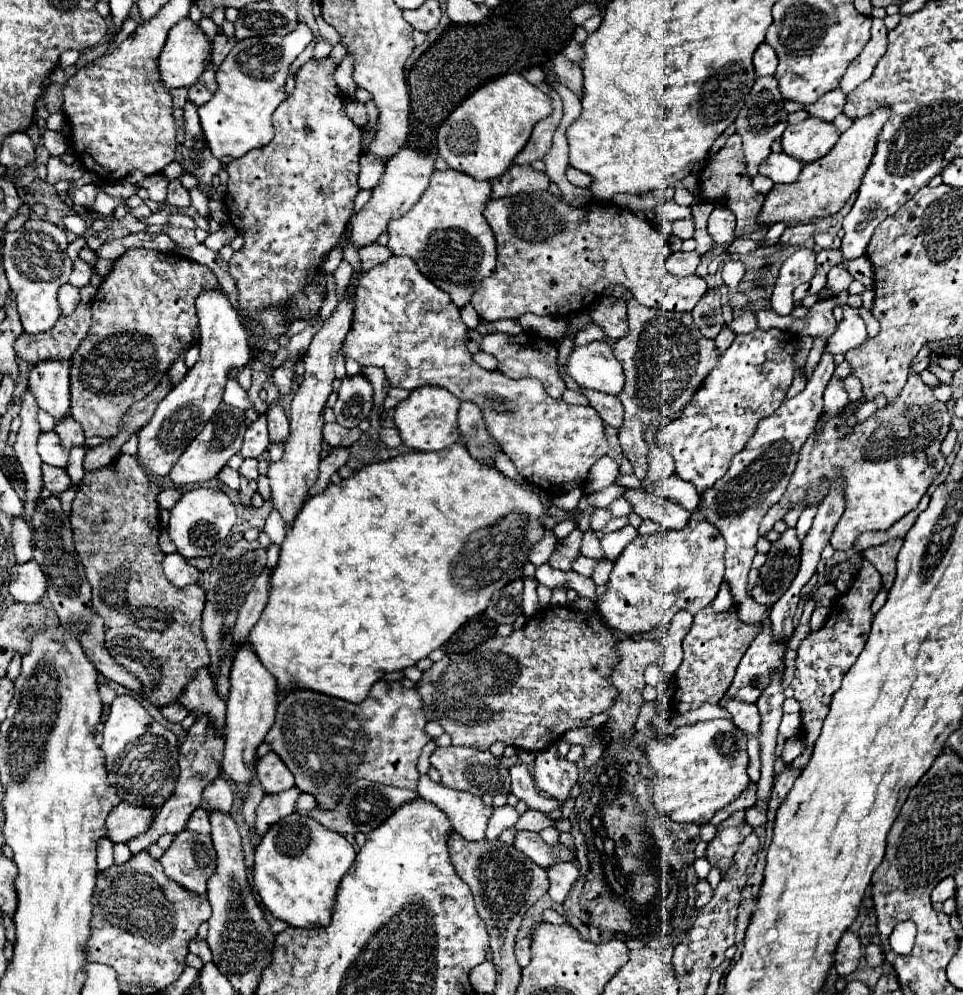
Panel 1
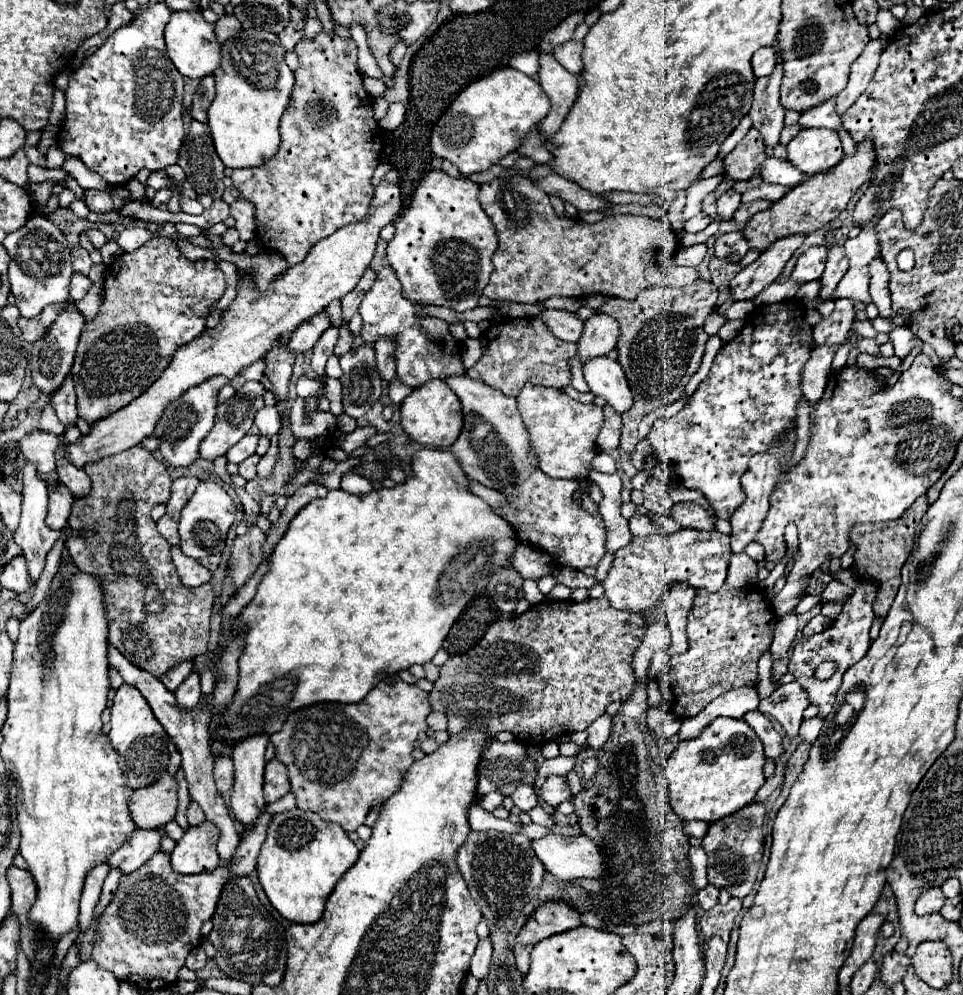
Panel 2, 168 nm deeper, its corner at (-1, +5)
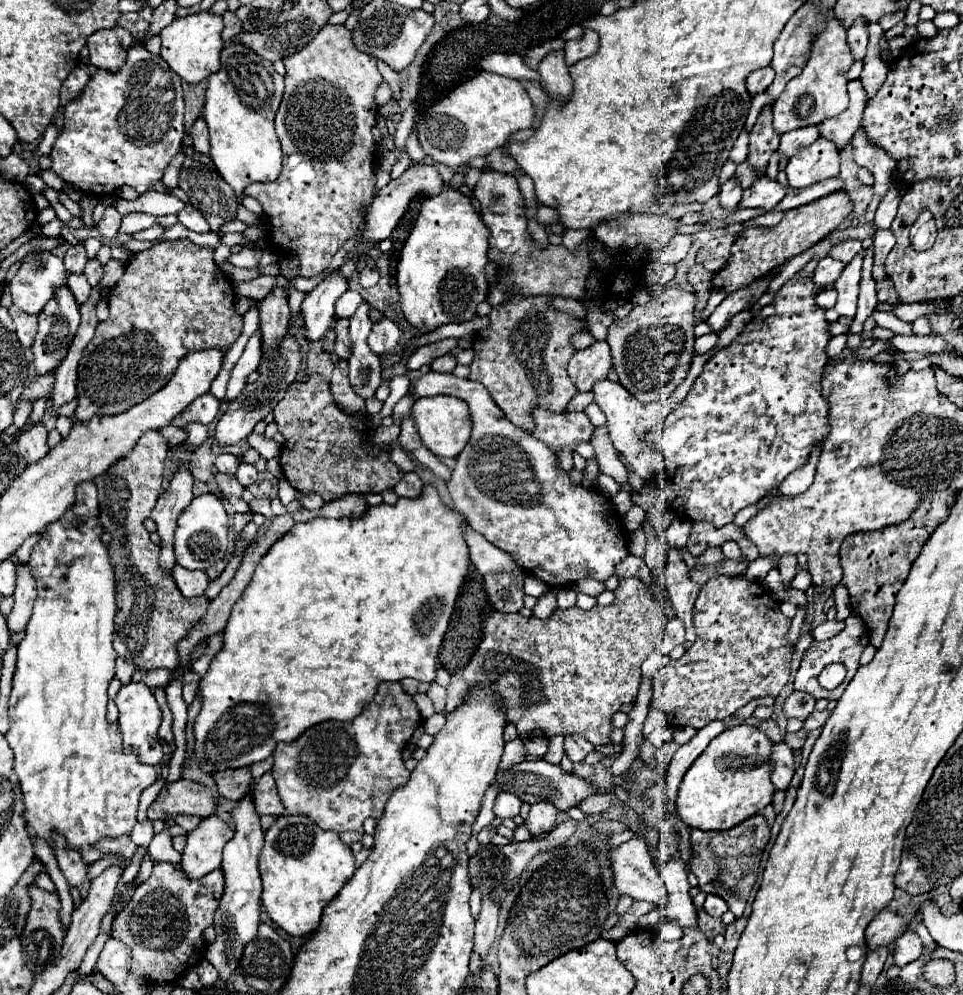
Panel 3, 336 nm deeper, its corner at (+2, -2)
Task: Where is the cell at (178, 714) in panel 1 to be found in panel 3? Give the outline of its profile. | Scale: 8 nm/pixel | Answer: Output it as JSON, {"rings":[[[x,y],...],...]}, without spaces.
{"rings":[[[188,671],[188,673],[184,675],[182,683],[184,683],[184,693],[182,693],[184,703],[186,703],[186,705],[190,705],[190,703],[194,701],[196,691],[198,691],[198,675],[196,675],[194,671]]]}

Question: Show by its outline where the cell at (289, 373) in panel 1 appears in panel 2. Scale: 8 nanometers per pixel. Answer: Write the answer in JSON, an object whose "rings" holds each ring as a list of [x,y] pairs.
{"rings":[[[327,310],[311,316],[309,320],[305,320],[289,338],[289,344],[293,348],[293,352],[307,352],[315,346],[315,342],[321,338],[323,330],[327,330],[331,326],[331,318],[327,314]]]}

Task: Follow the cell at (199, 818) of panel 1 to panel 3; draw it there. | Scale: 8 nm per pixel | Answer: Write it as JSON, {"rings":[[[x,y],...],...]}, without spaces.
{"rings":[[[180,815],[180,817],[174,819],[174,823],[180,825],[182,829],[186,829],[186,831],[192,831],[200,821],[202,821],[202,819],[196,817],[196,815]]]}

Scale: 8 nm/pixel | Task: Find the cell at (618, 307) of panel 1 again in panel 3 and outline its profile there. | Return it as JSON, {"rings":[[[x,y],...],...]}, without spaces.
{"rings":[[[596,341],[592,347],[580,349],[568,363],[568,375],[578,391],[590,391],[600,379],[606,379],[612,369],[612,355],[606,341]]]}

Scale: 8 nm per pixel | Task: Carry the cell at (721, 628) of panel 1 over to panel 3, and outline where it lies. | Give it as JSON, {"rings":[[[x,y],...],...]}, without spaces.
{"rings":[[[716,577],[708,581],[694,603],[694,629],[696,641],[678,659],[664,665],[652,679],[652,703],[656,709],[666,713],[672,727],[694,727],[700,729],[712,719],[726,719],[736,713],[754,697],[778,695],[780,689],[790,679],[790,653],[786,649],[784,635],[790,627],[790,619],[782,615],[780,603],[766,591],[764,585],[756,581],[746,581],[744,577]]]}

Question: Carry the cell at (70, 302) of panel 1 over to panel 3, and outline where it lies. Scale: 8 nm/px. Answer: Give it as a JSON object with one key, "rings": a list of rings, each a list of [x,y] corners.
{"rings":[[[70,273],[68,275],[68,289],[72,291],[72,295],[76,297],[76,303],[80,305],[80,303],[84,303],[86,299],[88,299],[88,295],[90,295],[90,285],[88,285],[88,281],[86,281],[86,275],[74,275],[74,273]]]}

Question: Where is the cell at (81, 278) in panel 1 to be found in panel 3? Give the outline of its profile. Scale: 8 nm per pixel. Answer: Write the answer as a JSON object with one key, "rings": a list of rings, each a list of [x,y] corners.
{"rings":[[[72,245],[64,255],[64,265],[66,265],[68,273],[84,273],[86,261],[88,261],[88,257],[86,257],[84,245]]]}

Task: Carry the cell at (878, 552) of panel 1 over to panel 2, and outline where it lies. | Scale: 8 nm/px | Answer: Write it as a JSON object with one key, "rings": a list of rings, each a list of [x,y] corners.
{"rings":[[[921,496],[919,500],[915,500],[915,504],[899,520],[859,524],[851,528],[851,532],[849,532],[849,542],[851,542],[851,546],[855,546],[851,572],[863,582],[875,582],[877,584],[877,596],[873,602],[873,612],[881,620],[885,620],[885,616],[887,616],[887,612],[895,600],[895,594],[897,594],[899,584],[901,584],[901,568],[913,550],[915,528],[921,522],[921,518],[925,516],[927,508],[929,508],[927,496]]]}

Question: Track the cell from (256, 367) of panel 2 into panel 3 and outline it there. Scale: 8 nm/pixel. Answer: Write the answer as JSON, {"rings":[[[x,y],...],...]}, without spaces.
{"rings":[[[255,331],[250,337],[240,361],[232,369],[232,377],[230,377],[230,383],[227,385],[224,400],[233,401],[236,399],[236,395],[246,385],[246,377],[258,369],[262,358],[261,344],[261,333]]]}

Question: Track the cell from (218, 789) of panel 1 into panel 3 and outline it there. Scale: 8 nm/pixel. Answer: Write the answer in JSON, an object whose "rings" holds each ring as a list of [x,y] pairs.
{"rings":[[[248,767],[232,769],[232,771],[218,771],[214,775],[214,781],[216,781],[218,793],[232,801],[240,801],[254,783]]]}

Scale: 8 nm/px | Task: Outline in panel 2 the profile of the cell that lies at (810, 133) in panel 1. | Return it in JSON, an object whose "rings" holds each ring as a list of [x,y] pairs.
{"rings":[[[827,128],[801,130],[789,142],[787,152],[789,152],[789,162],[805,176],[829,172],[845,156],[839,134]]]}

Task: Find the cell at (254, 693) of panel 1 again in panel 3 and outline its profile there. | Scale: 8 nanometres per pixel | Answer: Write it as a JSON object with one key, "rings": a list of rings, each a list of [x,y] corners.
{"rings":[[[252,789],[244,799],[240,799],[232,811],[234,819],[234,837],[224,847],[222,871],[226,877],[226,889],[220,899],[218,911],[214,915],[216,941],[208,947],[206,959],[216,967],[222,979],[230,979],[238,967],[244,945],[254,939],[258,923],[260,923],[260,873],[258,873],[258,855],[264,843],[264,831],[260,827],[260,815],[256,815],[256,807],[252,807]]]}

